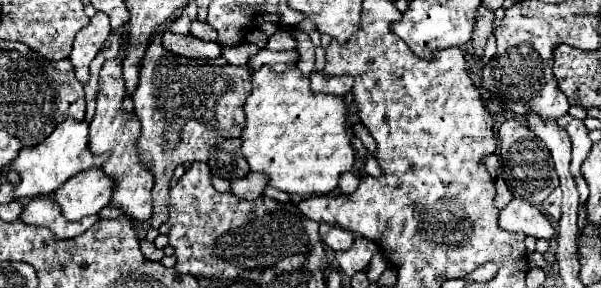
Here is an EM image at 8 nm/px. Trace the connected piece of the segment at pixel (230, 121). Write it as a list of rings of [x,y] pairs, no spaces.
[[[160,35],[152,37],[142,57],[138,87],[132,93],[134,111],[142,123],[138,151],[154,173],[152,227],[156,229],[168,221],[166,195],[174,169],[194,161],[206,163],[212,147],[226,139],[240,139],[244,125],[242,103],[246,103],[252,89],[250,73],[244,67],[228,65],[224,57],[190,59],[190,65],[178,65],[178,57],[168,53],[160,41]]]

